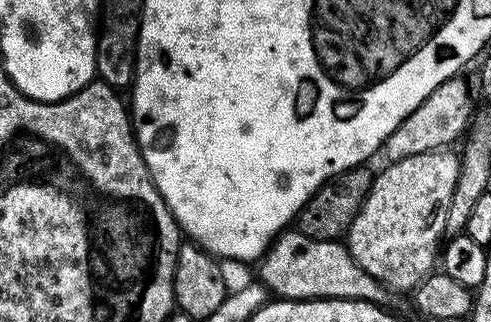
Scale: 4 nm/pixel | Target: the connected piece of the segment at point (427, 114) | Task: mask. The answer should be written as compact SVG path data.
M463 78L449 79L437 86L437 90L433 90L433 94L429 94L429 98L425 98L425 102L421 102L421 106L417 106L417 110L409 114L409 118L400 122L397 130L389 133L381 149L382 155L387 155L386 159L392 162L409 158L410 155L446 149L467 132L472 119L470 86Z

